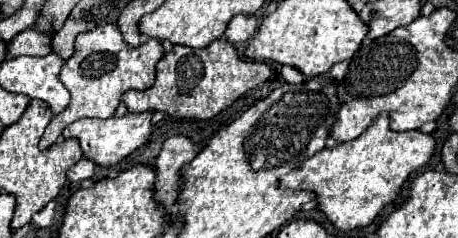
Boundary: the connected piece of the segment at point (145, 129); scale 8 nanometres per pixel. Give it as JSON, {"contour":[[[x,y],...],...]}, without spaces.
{"contour":[[[145,111],[145,113],[139,113],[139,115],[133,115],[133,113],[125,113],[123,117],[119,115],[113,115],[109,119],[103,119],[99,121],[97,117],[89,119],[81,119],[81,121],[75,121],[71,125],[67,125],[63,129],[63,137],[69,139],[69,137],[77,137],[79,143],[81,143],[81,149],[83,149],[83,155],[99,165],[113,165],[117,161],[121,161],[123,157],[127,157],[129,153],[133,153],[135,149],[139,149],[141,145],[145,145],[153,133],[153,113],[151,111]]]}

